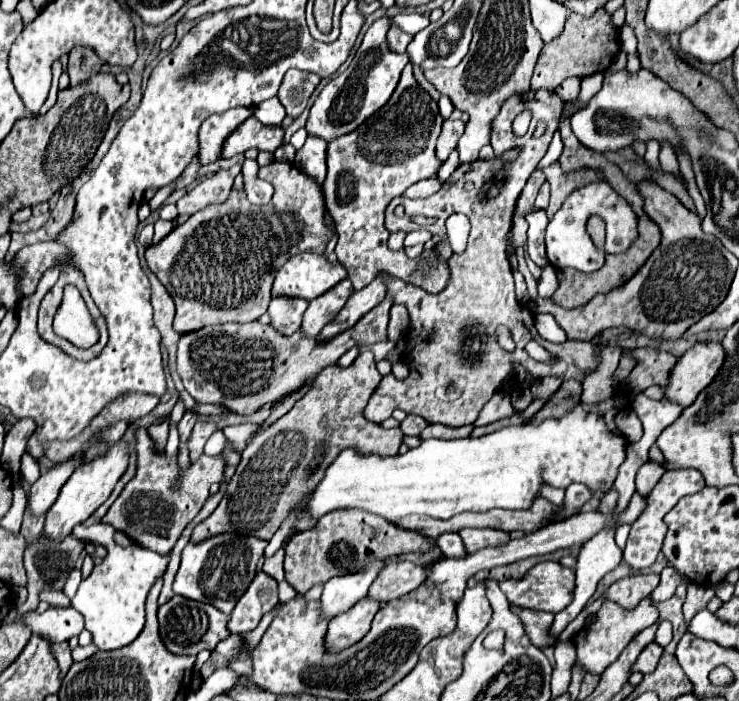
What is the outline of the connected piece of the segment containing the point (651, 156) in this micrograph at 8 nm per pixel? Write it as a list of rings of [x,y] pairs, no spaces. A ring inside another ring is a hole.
[[[650,140],[646,144],[646,153],[644,155],[647,163],[656,171],[661,171],[661,165],[659,162],[659,150],[660,145],[656,140]]]

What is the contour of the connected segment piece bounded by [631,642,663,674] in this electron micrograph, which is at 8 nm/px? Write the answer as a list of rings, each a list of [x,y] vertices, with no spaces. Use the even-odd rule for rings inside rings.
[[[651,642],[641,654],[639,658],[633,662],[631,666],[631,672],[641,672],[641,674],[651,674],[655,668],[657,668],[657,662],[663,654],[663,648],[657,646],[655,642]]]

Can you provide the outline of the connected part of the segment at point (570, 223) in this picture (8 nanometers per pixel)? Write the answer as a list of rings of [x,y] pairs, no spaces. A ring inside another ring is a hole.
[[[597,180],[597,182],[591,182],[579,190],[575,190],[567,200],[565,204],[561,206],[561,210],[555,214],[555,218],[549,222],[547,226],[547,258],[549,262],[557,268],[565,268],[565,266],[571,266],[579,272],[591,272],[591,270],[599,270],[603,266],[603,258],[607,254],[619,254],[619,252],[625,252],[631,242],[637,238],[637,216],[633,212],[633,208],[621,198],[615,194],[615,190],[603,182],[603,180]],[[589,216],[601,216],[607,224],[607,242],[603,246],[603,250],[599,250],[591,236],[587,234],[585,230],[585,224],[589,220]]]

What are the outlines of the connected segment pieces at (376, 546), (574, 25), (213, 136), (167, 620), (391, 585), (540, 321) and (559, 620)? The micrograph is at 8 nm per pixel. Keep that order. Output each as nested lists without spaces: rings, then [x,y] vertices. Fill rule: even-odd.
[[[331,512],[319,520],[313,530],[295,534],[285,546],[285,580],[295,588],[299,596],[303,596],[309,588],[319,582],[327,582],[333,576],[351,574],[365,566],[367,554],[375,554],[379,560],[387,560],[389,556],[419,552],[431,548],[433,540],[423,538],[413,530],[403,530],[381,516],[369,512]]]
[[[599,8],[593,16],[583,18],[575,12],[567,16],[567,24],[555,40],[547,42],[539,54],[533,78],[531,78],[531,90],[547,88],[553,90],[557,88],[565,78],[577,76],[577,78],[587,78],[597,72],[605,72],[613,58],[619,54],[619,32],[611,24],[611,16],[605,12],[605,8]]]
[[[233,108],[223,114],[209,116],[209,120],[205,120],[199,128],[199,164],[205,166],[219,160],[225,138],[251,114],[253,110],[249,108]]]
[[[173,596],[167,604],[159,606],[159,630],[161,630],[161,640],[165,642],[167,648],[171,648],[173,654],[183,654],[183,656],[195,656],[201,650],[215,650],[217,642],[225,640],[229,636],[227,630],[227,620],[229,616],[213,608],[211,604],[189,600],[183,596]]]
[[[397,560],[397,562],[387,562],[383,572],[377,576],[377,580],[369,588],[369,596],[379,600],[381,604],[387,604],[389,600],[395,600],[399,596],[405,596],[407,592],[419,588],[423,580],[427,578],[427,570],[423,566],[417,566],[413,562]]]
[[[539,314],[535,318],[535,328],[543,340],[549,340],[553,344],[555,342],[561,344],[567,340],[567,334],[563,332],[563,328],[559,328],[559,324],[555,322],[555,318],[551,318],[551,314]]]
[[[607,526],[607,528],[603,528],[603,532],[597,532],[591,540],[587,540],[587,542],[581,546],[579,556],[577,556],[577,566],[575,566],[575,574],[577,574],[577,578],[575,578],[575,600],[571,602],[571,606],[567,606],[563,612],[559,612],[559,614],[555,616],[555,622],[553,622],[553,626],[551,626],[551,632],[553,632],[553,634],[559,634],[559,632],[565,630],[565,626],[567,626],[567,624],[583,610],[583,606],[593,598],[599,580],[601,580],[609,570],[613,570],[615,566],[619,566],[619,562],[621,562],[621,558],[623,558],[623,552],[621,552],[621,548],[615,544],[613,536],[615,536],[615,528],[613,528],[613,526]]]

